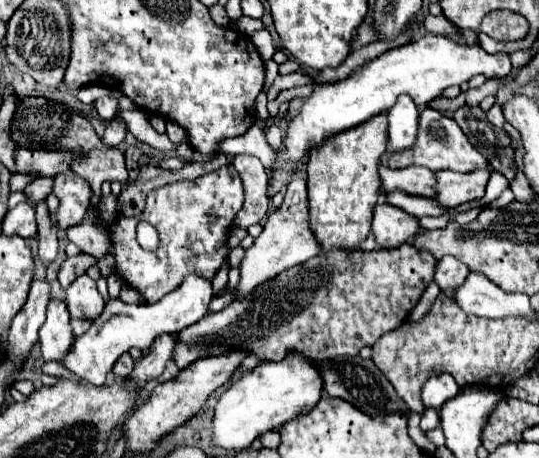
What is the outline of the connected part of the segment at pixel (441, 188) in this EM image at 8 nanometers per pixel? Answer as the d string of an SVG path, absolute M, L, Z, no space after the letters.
M483 169L475 173L455 173L455 171L439 171L437 179L437 195L435 201L449 209L459 207L477 199L483 199L485 185L493 169Z

